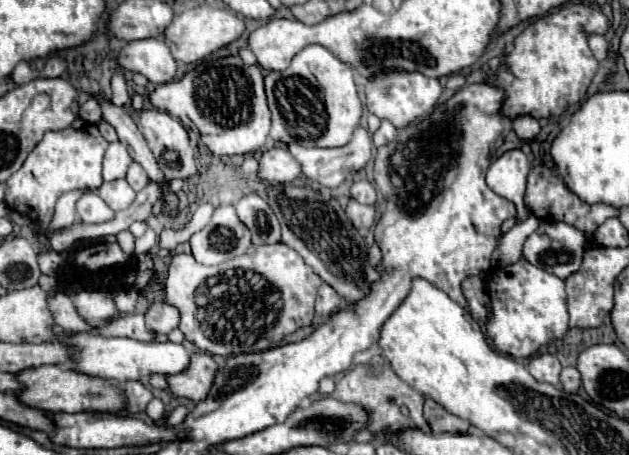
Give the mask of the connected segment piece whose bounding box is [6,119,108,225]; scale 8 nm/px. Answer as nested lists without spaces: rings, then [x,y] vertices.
[[[76,119],[72,125],[78,125],[78,129],[68,127],[64,131],[46,133],[44,139],[26,157],[24,165],[6,181],[8,209],[18,211],[34,223],[48,225],[54,215],[54,205],[62,193],[72,189],[96,189],[102,185],[102,159],[108,141],[92,123]]]

